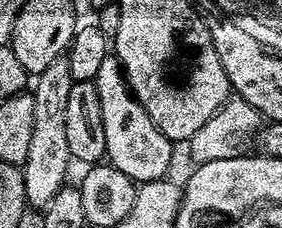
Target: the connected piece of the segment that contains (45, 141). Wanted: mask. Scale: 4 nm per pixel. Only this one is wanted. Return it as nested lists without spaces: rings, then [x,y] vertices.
[[[65,56],[52,61],[35,78],[33,94],[33,127],[31,144],[28,145],[28,157],[22,164],[25,177],[25,197],[27,204],[37,209],[44,209],[52,197],[67,182],[66,173],[72,165],[68,137],[70,126],[67,121],[68,96],[73,79]]]

